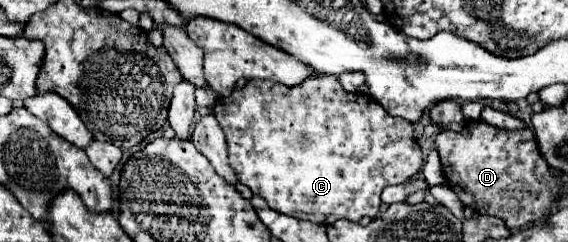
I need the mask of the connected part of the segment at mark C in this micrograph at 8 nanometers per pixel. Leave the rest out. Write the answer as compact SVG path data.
M323 75L323 77L313 77L309 81L303 81L301 85L295 87L285 87L285 85L277 85L271 81L261 81L261 79L251 79L247 81L247 85L243 89L235 89L233 95L223 97L215 103L213 113L221 125L221 129L225 131L225 139L227 139L227 153L229 153L229 165L235 171L237 179L247 185L253 195L259 195L267 201L267 205L273 211L291 215L295 219L303 219L303 221L311 221L311 223L319 223L319 225L333 225L339 219L347 219L347 221L359 221L361 217L369 215L375 217L379 213L381 207L381 191L387 185L401 185L407 179L411 179L415 173L419 173L421 165L423 165L423 153L419 143L415 141L415 133L413 133L413 125L401 117L389 117L389 113L385 113L385 109L381 109L381 105L377 105L377 101L369 99L367 95L355 95L355 93L345 93L339 79L335 75Z

